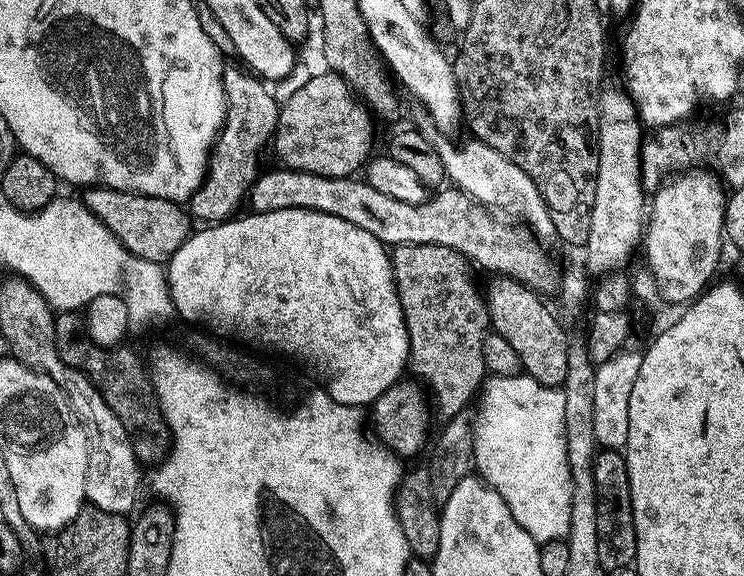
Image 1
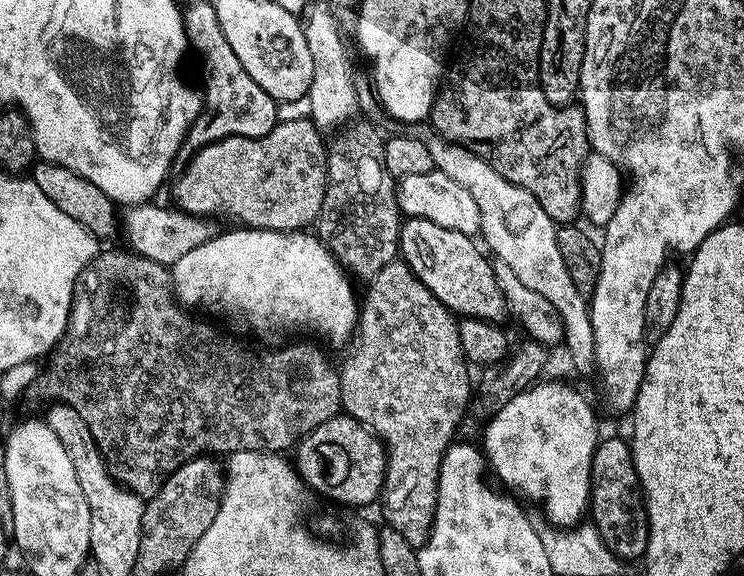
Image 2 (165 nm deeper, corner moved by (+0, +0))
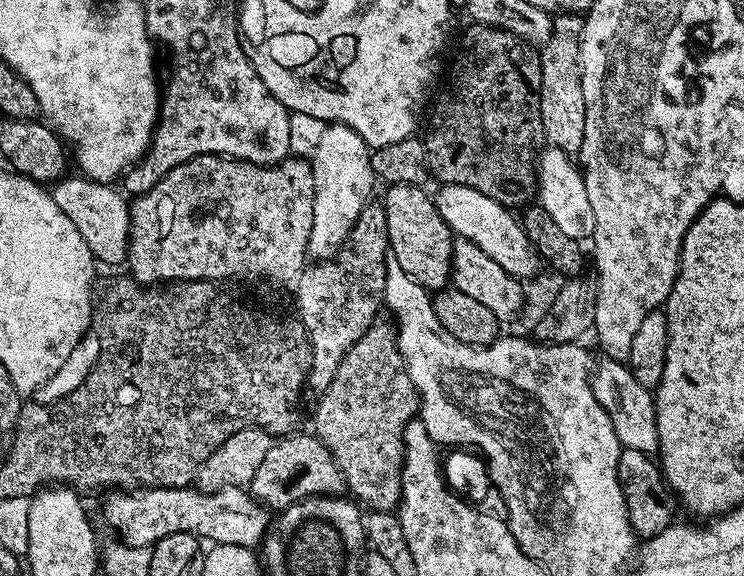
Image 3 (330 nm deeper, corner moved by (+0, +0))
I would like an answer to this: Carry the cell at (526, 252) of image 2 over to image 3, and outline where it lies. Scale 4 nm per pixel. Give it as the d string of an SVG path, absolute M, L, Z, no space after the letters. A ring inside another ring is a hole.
M600 358L597 364L595 361L590 372L590 379L594 398L598 398L598 406L602 406L602 410L606 410L606 414L610 418L610 426L614 426L614 434L618 434L620 447L642 450L649 454L655 453L659 449L660 443L658 442L658 426L656 425L656 397L653 389L642 386L642 382L638 382L638 378L634 378L627 363L611 358Z

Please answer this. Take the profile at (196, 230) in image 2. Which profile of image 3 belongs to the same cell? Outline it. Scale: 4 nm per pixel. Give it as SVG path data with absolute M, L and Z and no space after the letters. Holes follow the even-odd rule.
M85 176L70 177L63 177L51 187L55 205L77 227L87 249L99 263L101 260L104 264L123 265L128 259L130 204L127 197L113 185L98 183Z

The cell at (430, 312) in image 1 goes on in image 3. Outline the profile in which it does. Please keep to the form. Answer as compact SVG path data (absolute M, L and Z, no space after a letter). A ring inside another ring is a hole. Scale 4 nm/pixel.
M373 322L366 334L350 346L334 380L327 390L319 393L314 435L336 460L347 491L352 491L351 495L361 505L368 504L364 506L371 511L390 512L400 506L404 427L417 415L420 397L396 345L395 327L380 323Z

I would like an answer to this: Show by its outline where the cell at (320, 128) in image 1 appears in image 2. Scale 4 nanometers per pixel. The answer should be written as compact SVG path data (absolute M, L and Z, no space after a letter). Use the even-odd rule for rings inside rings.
M308 118L281 120L274 125L265 136L227 136L218 142L208 144L204 148L199 148L197 152L191 153L188 165L184 168L184 173L176 180L176 201L175 207L182 212L188 212L190 215L219 218L225 216L228 220L236 220L237 225L246 228L265 228L275 232L299 232L307 229L315 221L316 215L320 213L322 198L326 194L328 185L328 154L329 149L324 144L322 132Z

